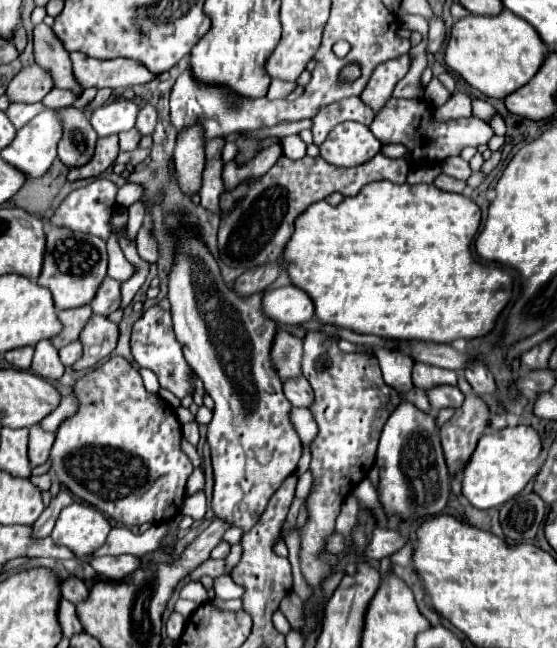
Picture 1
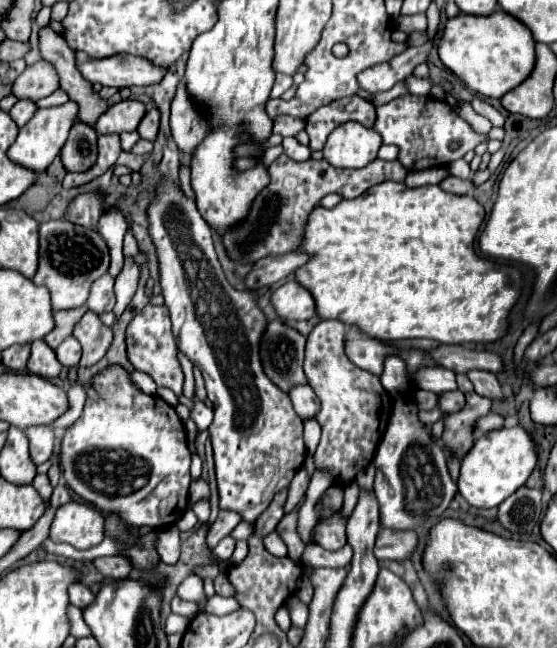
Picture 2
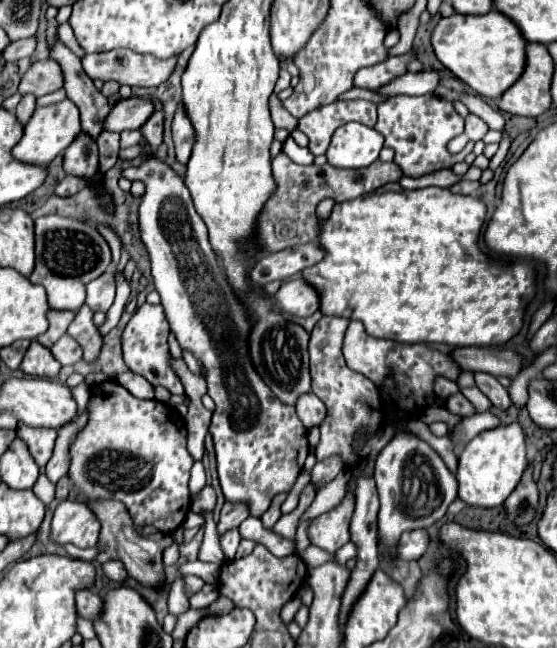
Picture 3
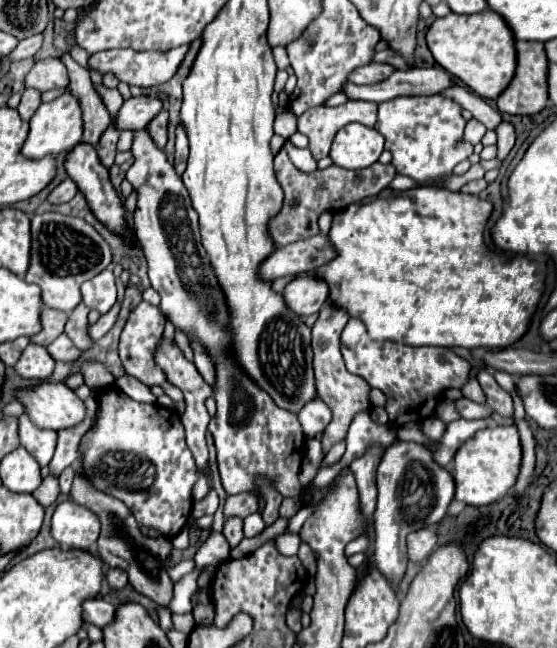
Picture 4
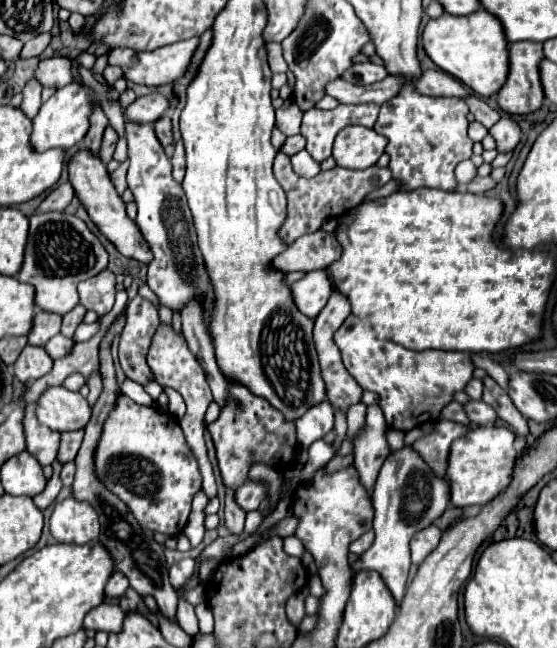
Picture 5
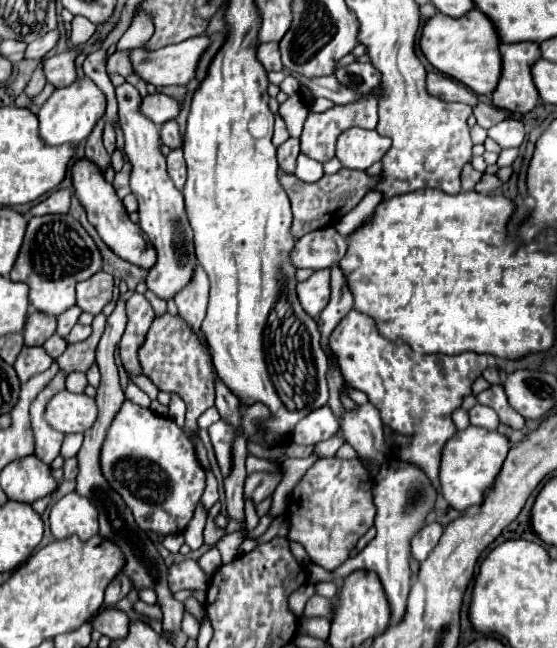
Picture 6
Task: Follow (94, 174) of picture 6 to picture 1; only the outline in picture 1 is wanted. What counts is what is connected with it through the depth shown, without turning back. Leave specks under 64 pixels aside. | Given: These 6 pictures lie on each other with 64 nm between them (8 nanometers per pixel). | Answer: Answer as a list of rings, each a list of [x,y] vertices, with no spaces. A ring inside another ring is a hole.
[[[74,106],[58,108],[58,116],[62,120],[62,140],[58,144],[58,158],[68,168],[86,164],[92,158],[98,140],[88,116]]]

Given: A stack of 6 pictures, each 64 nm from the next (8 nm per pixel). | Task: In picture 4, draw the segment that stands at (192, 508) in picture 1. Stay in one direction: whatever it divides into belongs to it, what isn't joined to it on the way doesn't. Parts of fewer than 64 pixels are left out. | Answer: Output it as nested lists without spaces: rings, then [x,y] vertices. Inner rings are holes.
[[[210,528],[210,534],[208,534],[206,542],[198,548],[198,552],[194,556],[196,566],[202,568],[202,566],[208,566],[208,564],[222,564],[228,558],[230,558],[230,552],[228,552],[223,534]]]

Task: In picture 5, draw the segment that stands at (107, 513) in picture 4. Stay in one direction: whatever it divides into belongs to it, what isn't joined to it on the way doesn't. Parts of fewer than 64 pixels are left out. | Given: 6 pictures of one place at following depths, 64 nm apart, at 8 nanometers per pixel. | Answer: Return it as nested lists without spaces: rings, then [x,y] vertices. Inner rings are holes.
[[[124,318],[118,320],[118,324],[114,324],[106,338],[102,340],[100,344],[100,372],[102,372],[102,382],[104,382],[104,390],[98,398],[98,402],[94,404],[92,408],[92,420],[86,424],[86,436],[84,436],[84,442],[80,446],[80,452],[74,460],[76,464],[76,476],[74,476],[74,484],[72,484],[72,496],[80,502],[88,502],[92,504],[92,508],[96,508],[98,516],[100,516],[100,524],[102,524],[102,532],[100,532],[100,544],[104,544],[104,548],[108,548],[108,554],[112,556],[114,564],[116,564],[116,570],[120,570],[128,580],[130,580],[130,586],[142,594],[142,596],[152,596],[156,602],[158,602],[158,608],[162,610],[162,614],[172,620],[176,616],[176,602],[178,602],[178,596],[176,596],[176,590],[174,586],[170,584],[168,580],[168,564],[166,564],[166,556],[164,556],[164,546],[158,544],[152,536],[146,536],[142,532],[142,528],[136,524],[136,518],[132,516],[132,512],[128,512],[128,506],[118,498],[114,496],[112,492],[108,492],[100,482],[98,478],[94,476],[94,464],[92,464],[92,452],[96,448],[96,442],[100,438],[100,432],[102,432],[102,424],[108,416],[108,412],[112,410],[116,398],[120,396],[120,388],[118,388],[118,382],[116,382],[116,376],[114,376],[114,364],[112,364],[112,356],[110,356],[110,342],[116,334],[122,332],[122,326],[124,326]]]

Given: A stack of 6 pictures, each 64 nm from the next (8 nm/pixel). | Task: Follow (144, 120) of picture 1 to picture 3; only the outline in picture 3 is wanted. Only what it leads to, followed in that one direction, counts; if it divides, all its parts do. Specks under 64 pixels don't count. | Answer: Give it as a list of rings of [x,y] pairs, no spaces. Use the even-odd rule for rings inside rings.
[[[156,108],[152,112],[152,116],[144,122],[144,126],[140,128],[144,140],[148,140],[148,144],[152,148],[158,148],[158,144],[162,142],[162,126],[164,126],[164,114],[160,108]]]

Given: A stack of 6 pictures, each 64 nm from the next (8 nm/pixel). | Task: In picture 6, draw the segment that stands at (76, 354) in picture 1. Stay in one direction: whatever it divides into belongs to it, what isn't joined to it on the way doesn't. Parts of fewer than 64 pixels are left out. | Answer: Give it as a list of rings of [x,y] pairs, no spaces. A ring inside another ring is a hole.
[[[58,334],[50,336],[50,338],[48,338],[48,342],[44,342],[44,350],[46,350],[52,358],[62,356],[62,352],[66,350],[66,346],[68,346],[68,342],[66,342],[62,336],[58,336]]]

